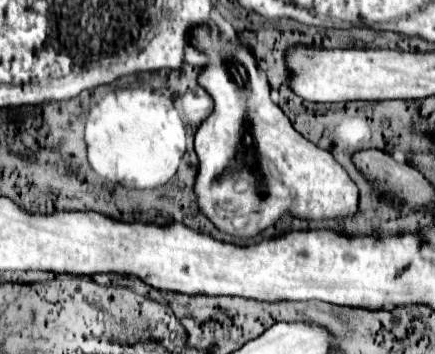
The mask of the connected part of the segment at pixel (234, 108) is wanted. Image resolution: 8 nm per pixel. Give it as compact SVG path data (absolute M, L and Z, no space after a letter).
M197 25L189 31L189 43L209 61L199 71L197 83L213 97L213 113L195 133L195 151L199 157L199 173L195 195L199 209L225 233L235 237L253 237L273 225L283 213L299 219L339 219L357 211L357 185L331 153L319 149L299 135L285 113L271 101L265 71L259 67L249 43L237 35L235 47L225 47L225 37L211 25Z

